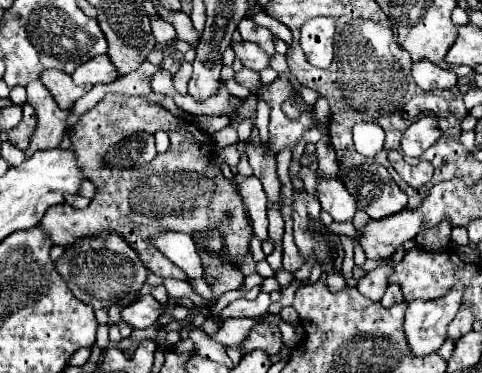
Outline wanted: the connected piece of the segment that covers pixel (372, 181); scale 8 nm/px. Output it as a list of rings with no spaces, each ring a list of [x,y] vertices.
[[[364,162],[344,174],[342,182],[356,200],[356,206],[374,220],[392,216],[406,208],[406,194],[382,164]]]

